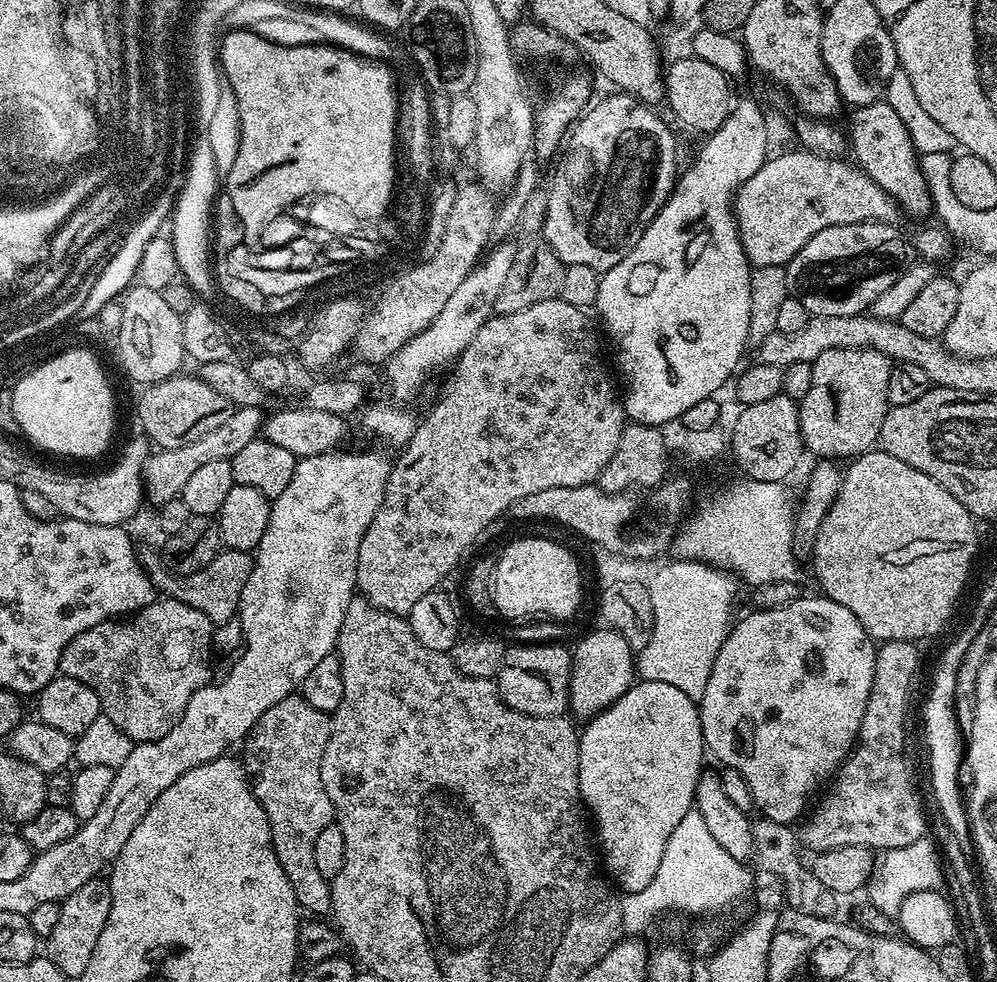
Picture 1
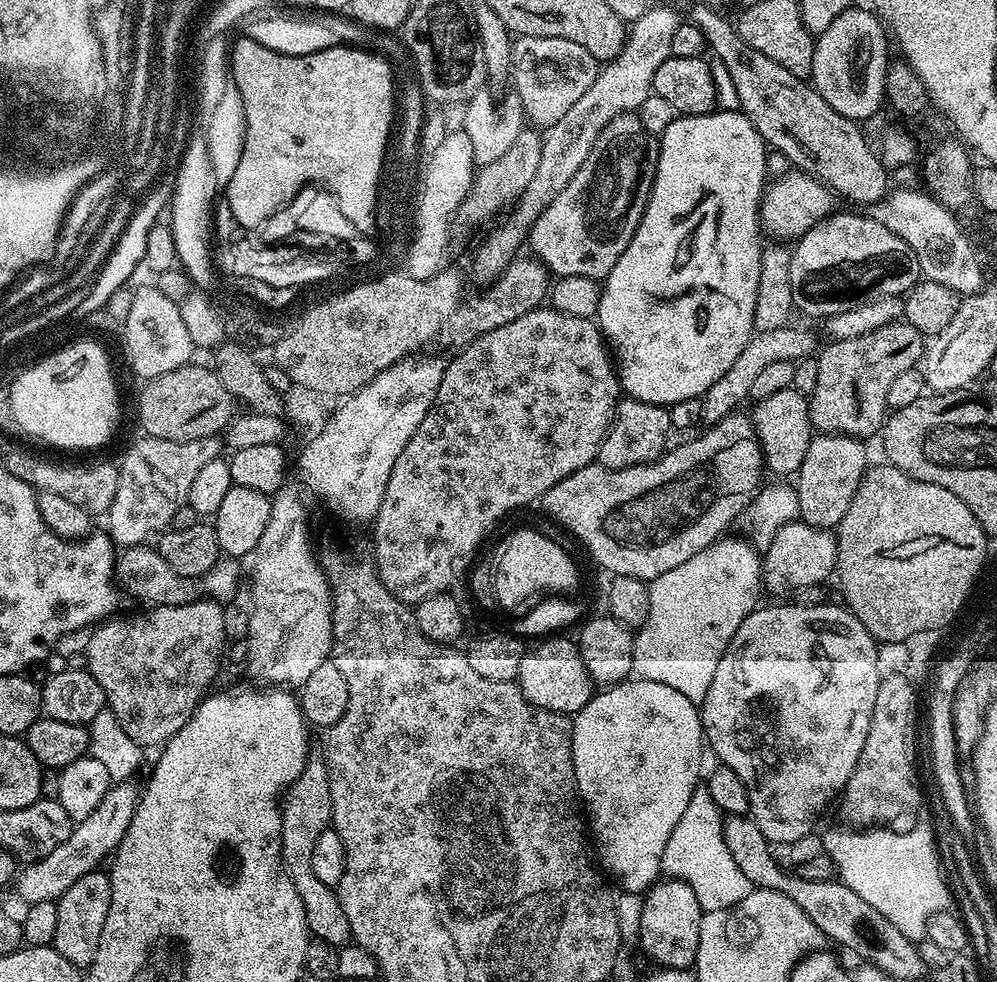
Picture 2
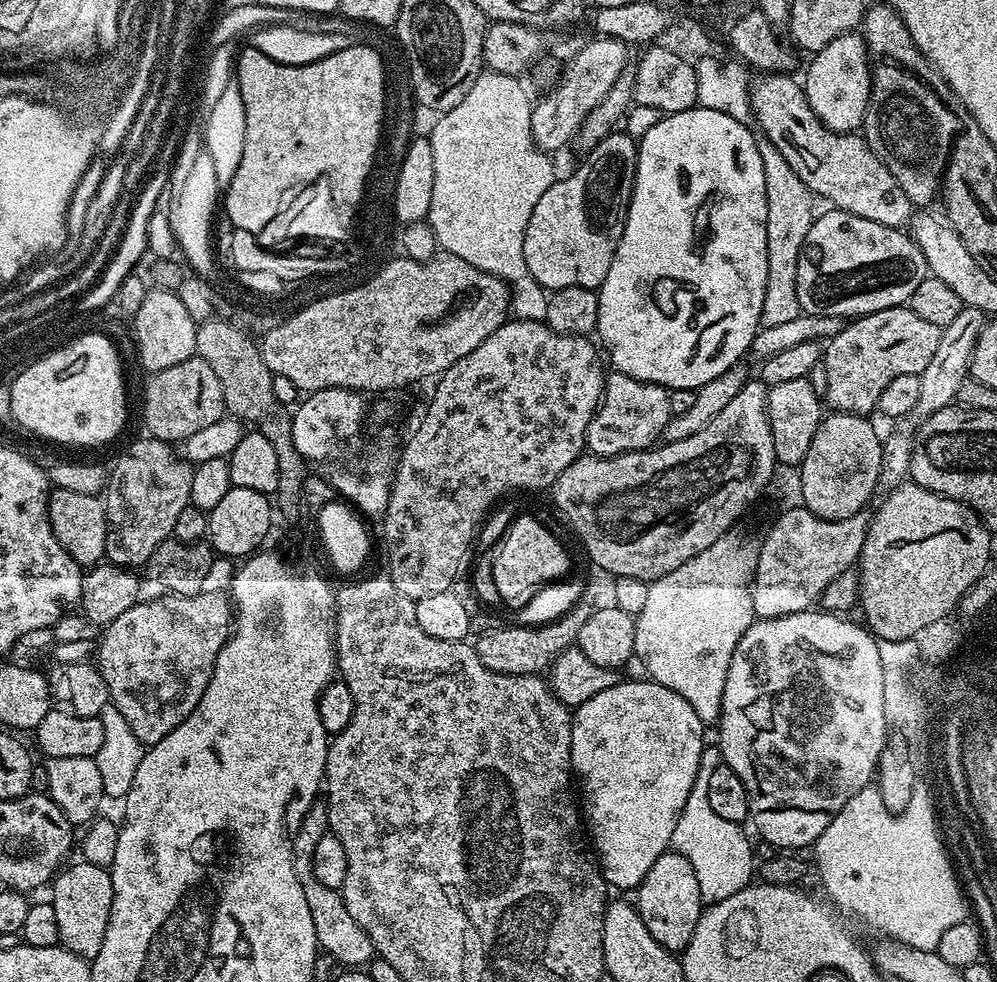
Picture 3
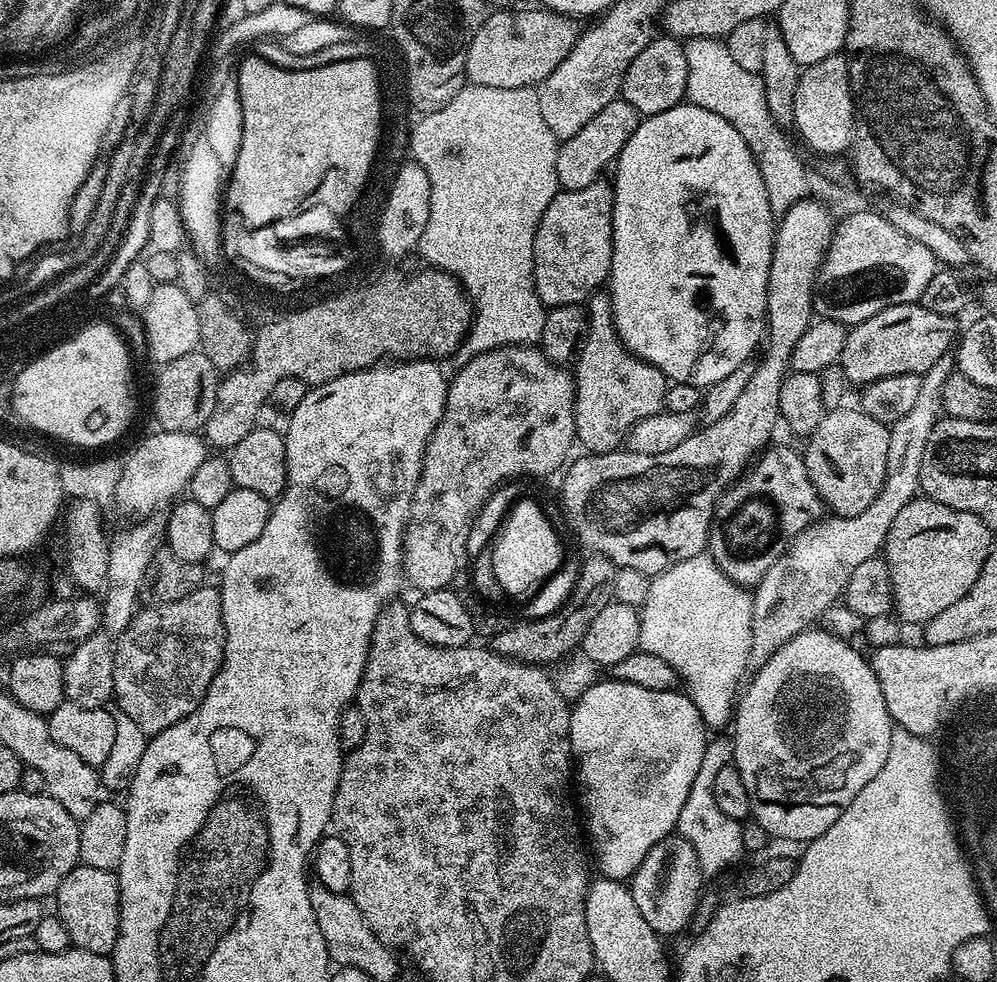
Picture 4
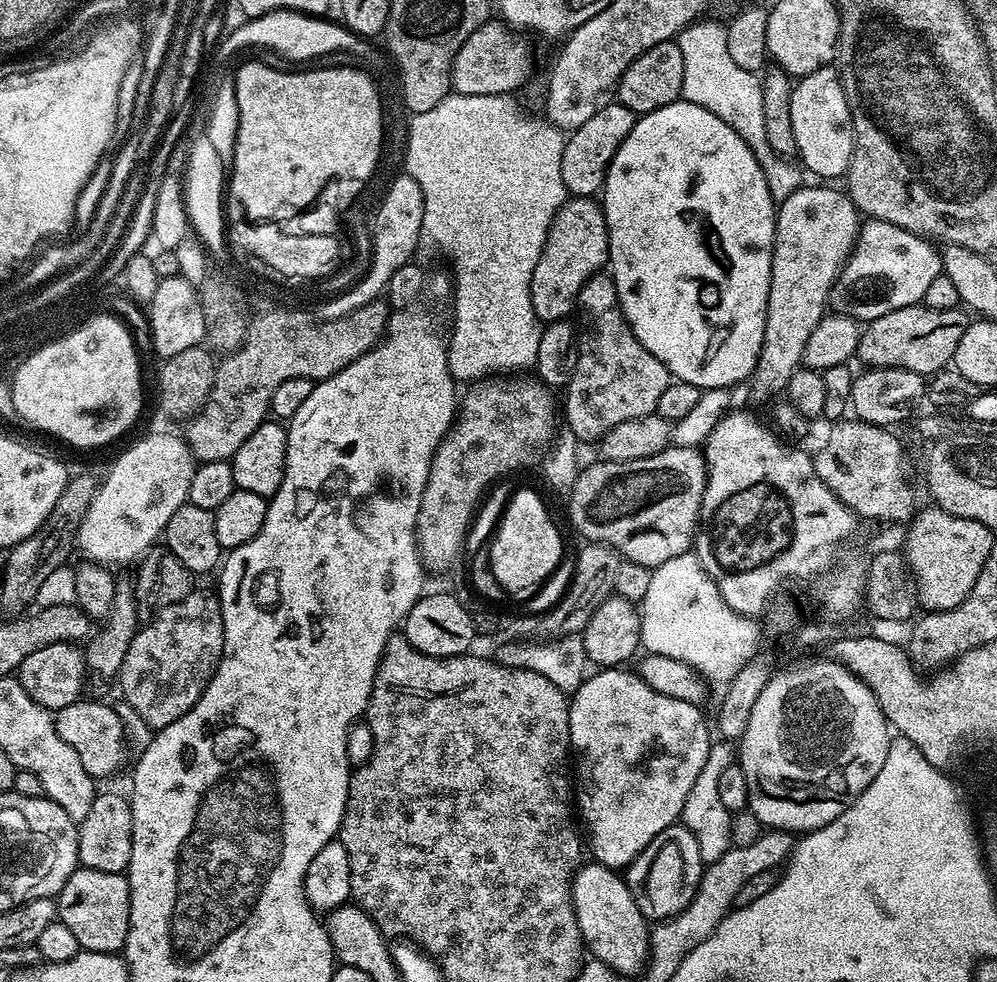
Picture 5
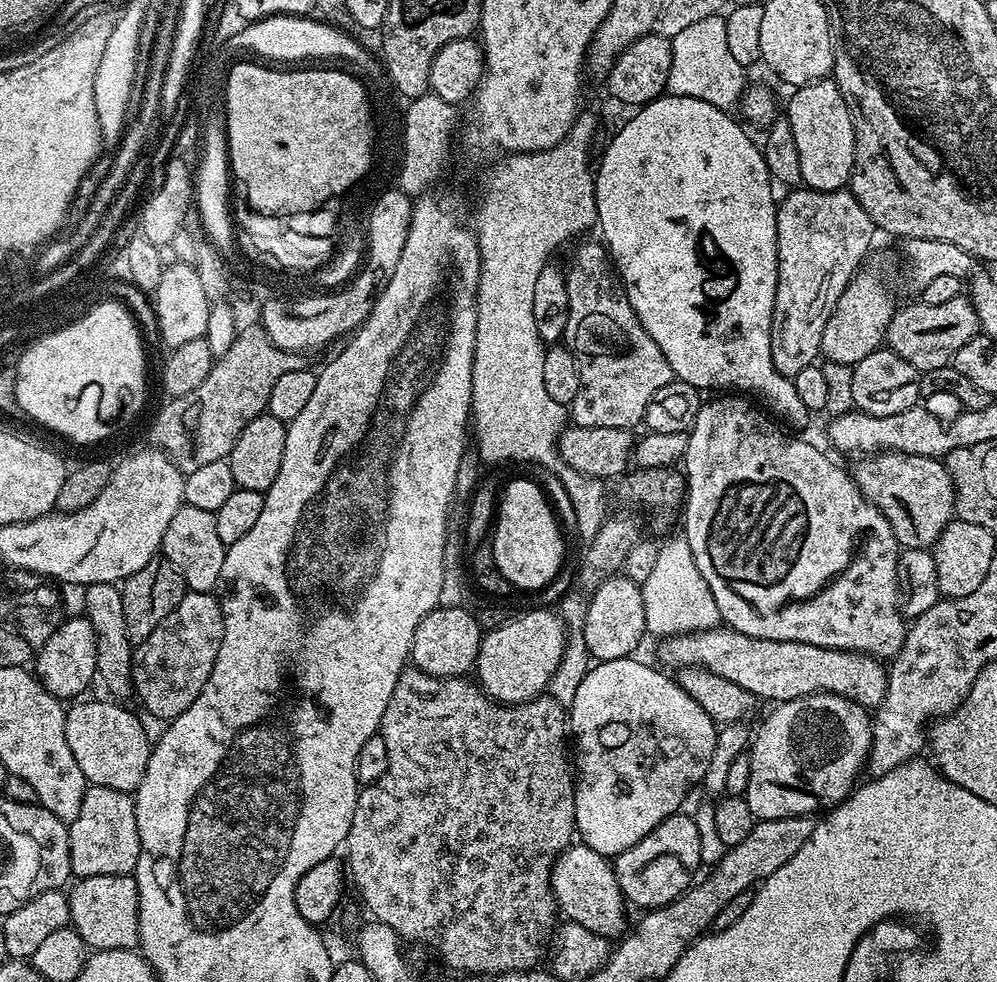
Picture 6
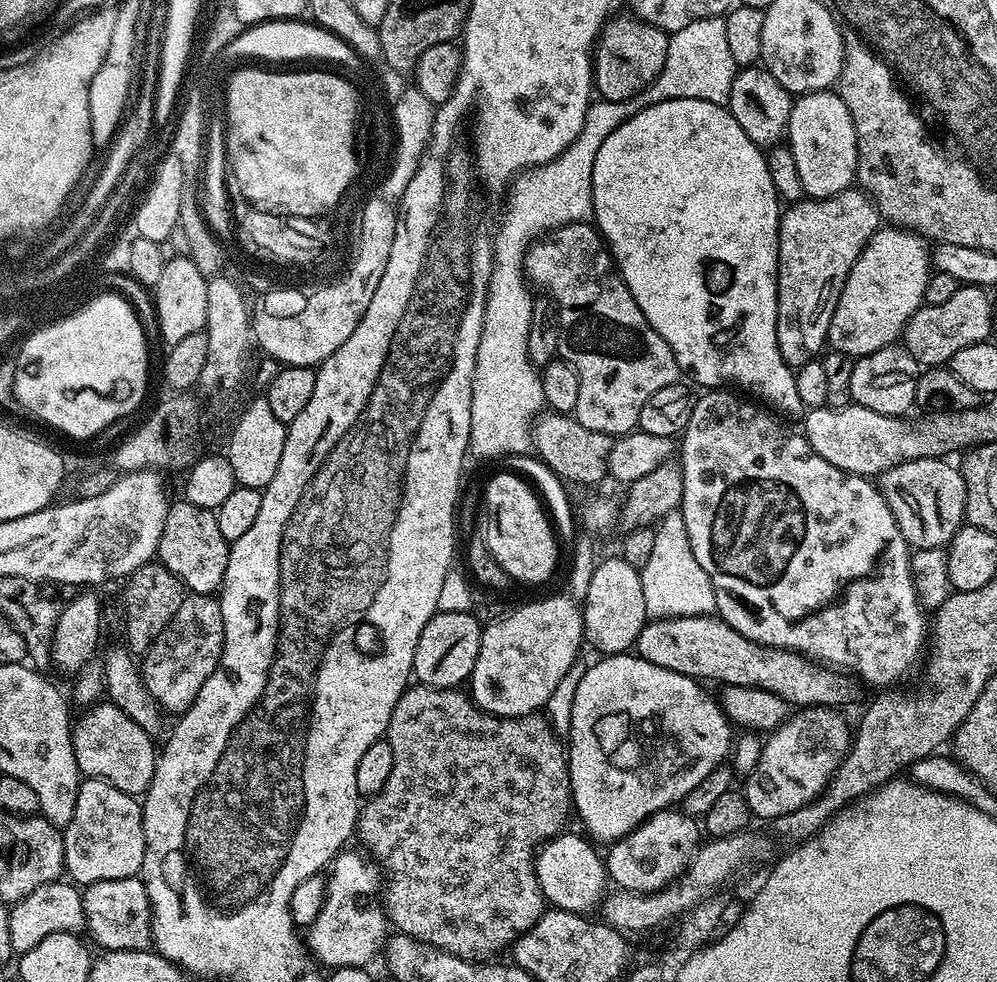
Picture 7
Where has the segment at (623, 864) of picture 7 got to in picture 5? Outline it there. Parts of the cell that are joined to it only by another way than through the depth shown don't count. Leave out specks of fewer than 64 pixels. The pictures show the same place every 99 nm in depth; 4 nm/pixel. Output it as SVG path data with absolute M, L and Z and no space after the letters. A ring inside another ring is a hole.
M683 822L671 824L658 838L646 846L634 858L634 862L626 869L628 889L638 906L642 910L645 920L659 922L677 916L696 896L700 885L700 875L706 865L702 854L698 854L698 842L694 842L694 834L690 834Z

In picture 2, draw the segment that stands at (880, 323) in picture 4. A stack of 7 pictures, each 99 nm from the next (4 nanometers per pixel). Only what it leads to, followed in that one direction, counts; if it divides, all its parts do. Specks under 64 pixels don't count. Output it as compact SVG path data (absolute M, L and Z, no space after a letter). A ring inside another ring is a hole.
M901 318L892 324L878 326L878 330L870 330L870 334L862 334L862 338L846 338L825 343L818 352L818 386L814 386L810 397L812 409L812 426L817 433L836 433L857 438L867 438L881 431L886 417L889 415L888 395L894 378L902 374L902 370L910 370L921 363L926 351L925 337L920 331Z

